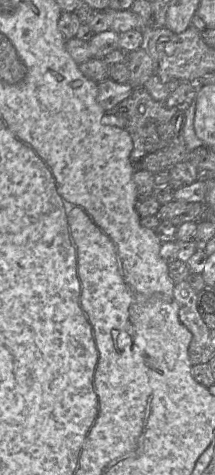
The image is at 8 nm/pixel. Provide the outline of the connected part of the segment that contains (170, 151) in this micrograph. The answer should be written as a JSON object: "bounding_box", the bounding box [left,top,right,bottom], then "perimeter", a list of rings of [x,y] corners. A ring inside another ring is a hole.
{"bounding_box":[119,88,190,174],"perimeter":[[[134,88],[132,94],[119,105],[124,111],[126,130],[132,142],[131,164],[135,170],[153,174],[169,171],[181,162],[188,162],[190,150],[184,139],[184,112],[167,106],[151,97],[145,88]]]}

